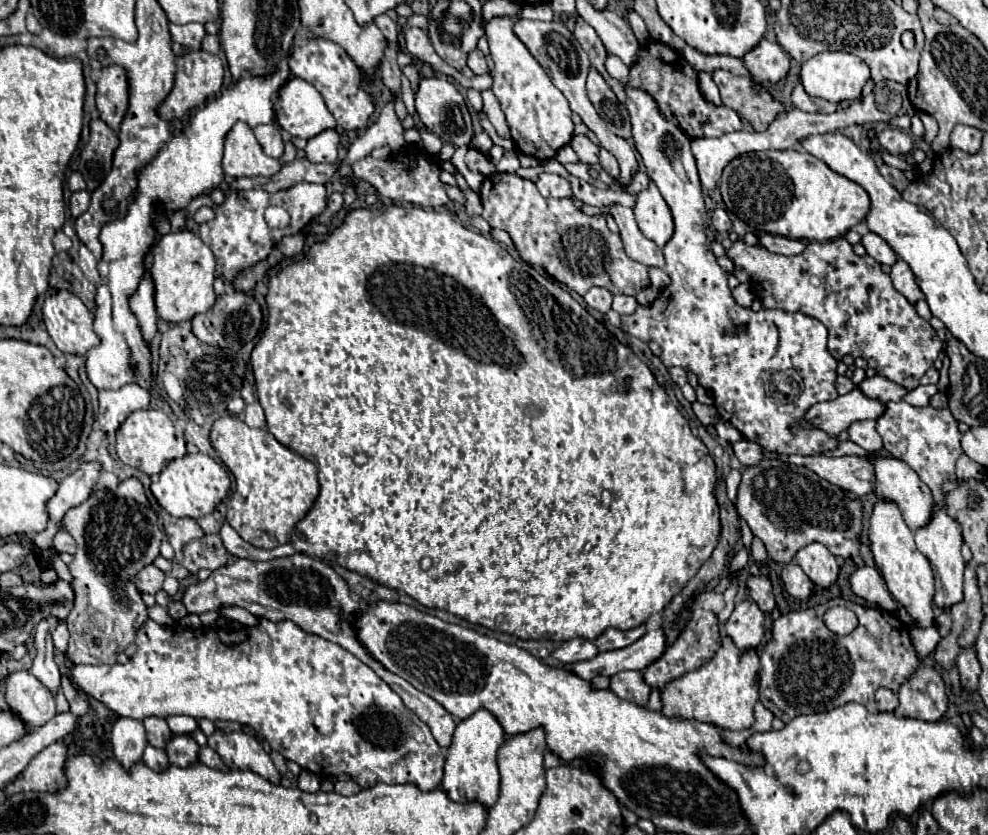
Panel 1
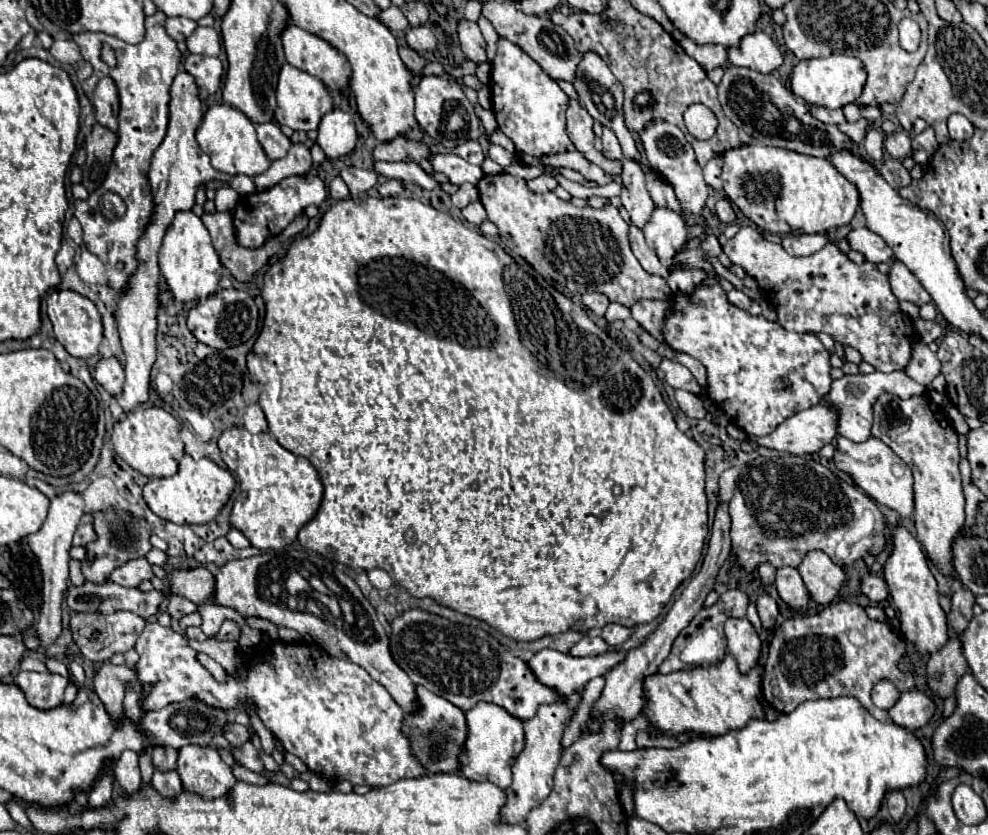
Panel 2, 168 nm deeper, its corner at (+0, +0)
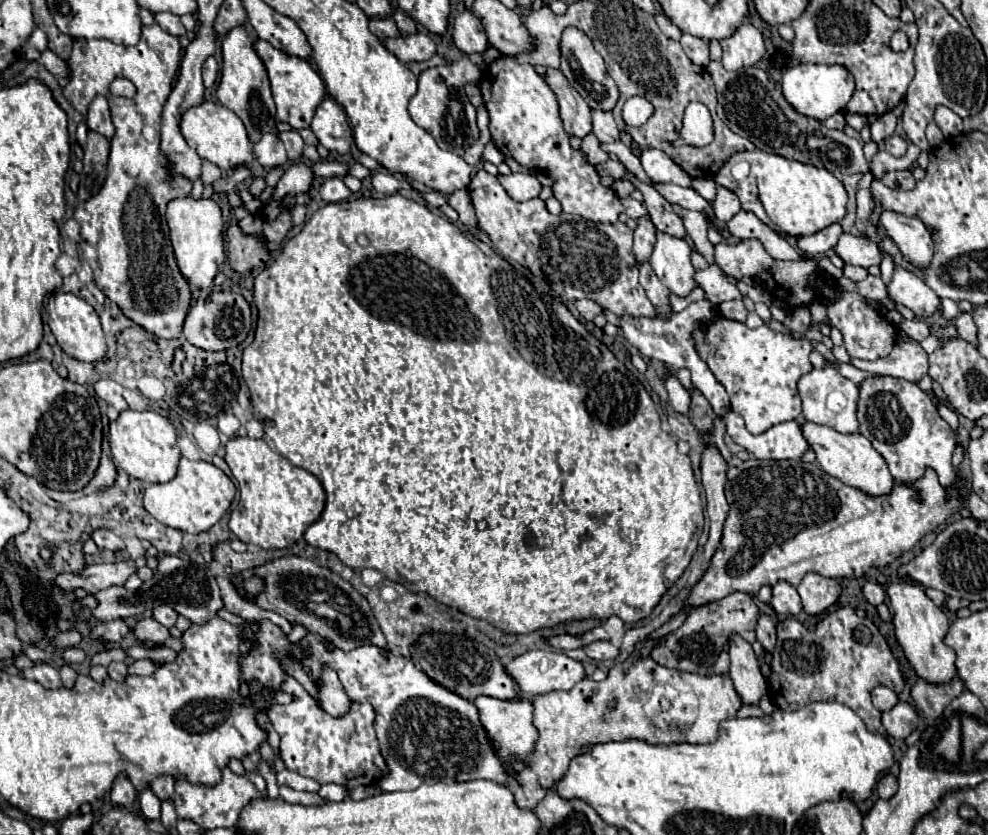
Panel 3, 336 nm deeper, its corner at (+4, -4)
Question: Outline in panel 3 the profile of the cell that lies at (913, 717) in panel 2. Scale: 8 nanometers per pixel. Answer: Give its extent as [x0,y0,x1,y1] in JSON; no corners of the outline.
[882,702,918,738]

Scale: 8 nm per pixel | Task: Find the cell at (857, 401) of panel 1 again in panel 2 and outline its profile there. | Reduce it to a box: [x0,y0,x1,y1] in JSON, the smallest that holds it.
[748,404,838,456]

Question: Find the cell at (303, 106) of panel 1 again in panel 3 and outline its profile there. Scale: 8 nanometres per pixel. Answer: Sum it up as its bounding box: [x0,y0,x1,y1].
[254,40,326,130]

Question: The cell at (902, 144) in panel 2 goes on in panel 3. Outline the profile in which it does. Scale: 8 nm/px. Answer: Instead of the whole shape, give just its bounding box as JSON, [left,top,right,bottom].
[884,136,906,156]

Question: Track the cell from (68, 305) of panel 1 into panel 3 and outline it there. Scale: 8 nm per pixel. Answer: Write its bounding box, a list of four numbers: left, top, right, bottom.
[46,292,106,362]

